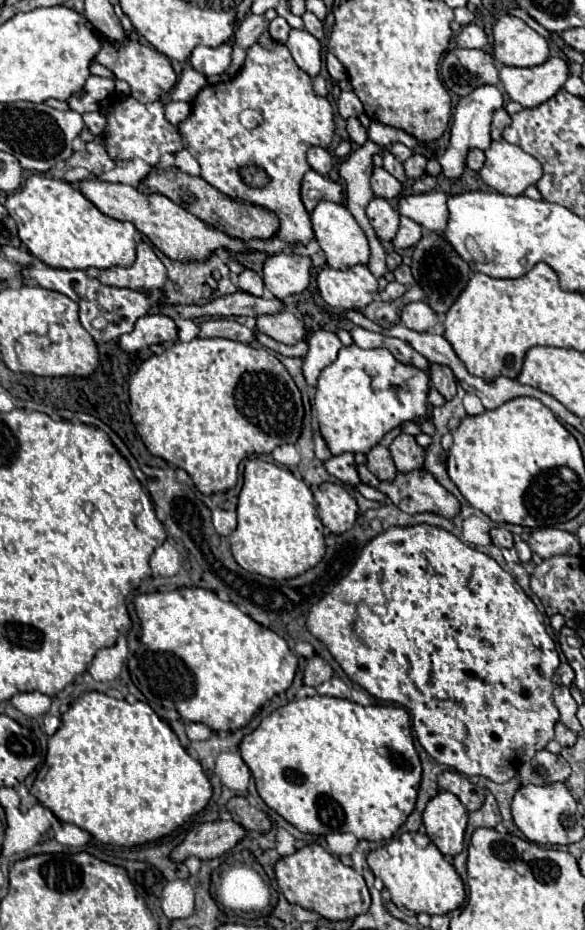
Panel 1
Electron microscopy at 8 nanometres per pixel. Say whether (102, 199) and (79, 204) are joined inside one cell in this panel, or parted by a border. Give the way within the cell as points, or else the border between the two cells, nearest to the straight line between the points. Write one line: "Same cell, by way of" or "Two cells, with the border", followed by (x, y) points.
Two cells, with the border (78, 188), (98, 210), (101, 210), (106, 216), (110, 216), (110, 218), (131, 222), (139, 234)

